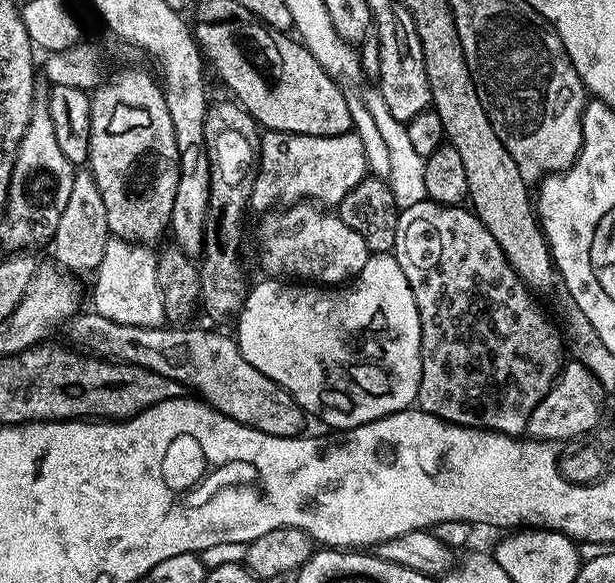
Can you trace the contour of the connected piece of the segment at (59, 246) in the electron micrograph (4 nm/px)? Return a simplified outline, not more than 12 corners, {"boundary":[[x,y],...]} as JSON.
{"boundary":[[88,169],[51,240],[56,266],[96,272],[110,237],[107,209]]}

